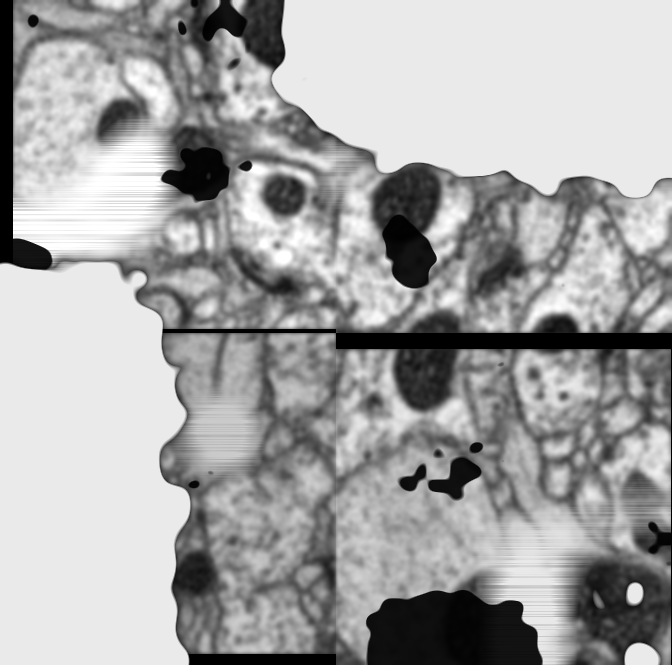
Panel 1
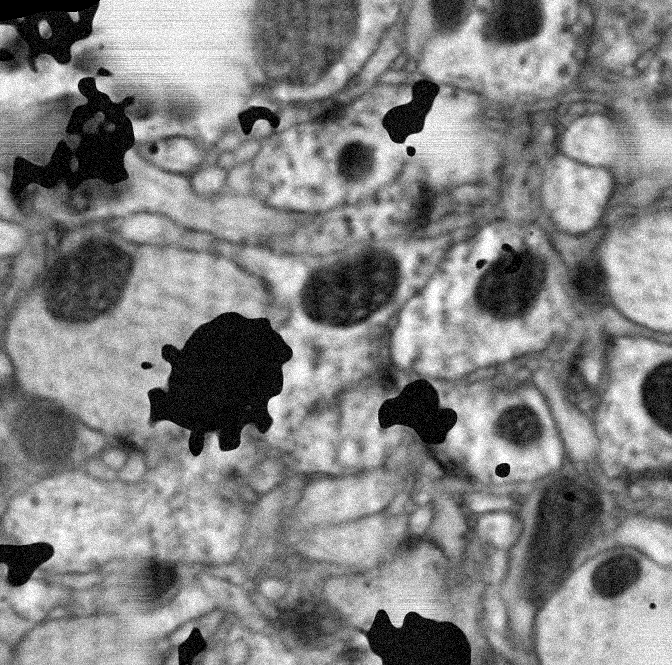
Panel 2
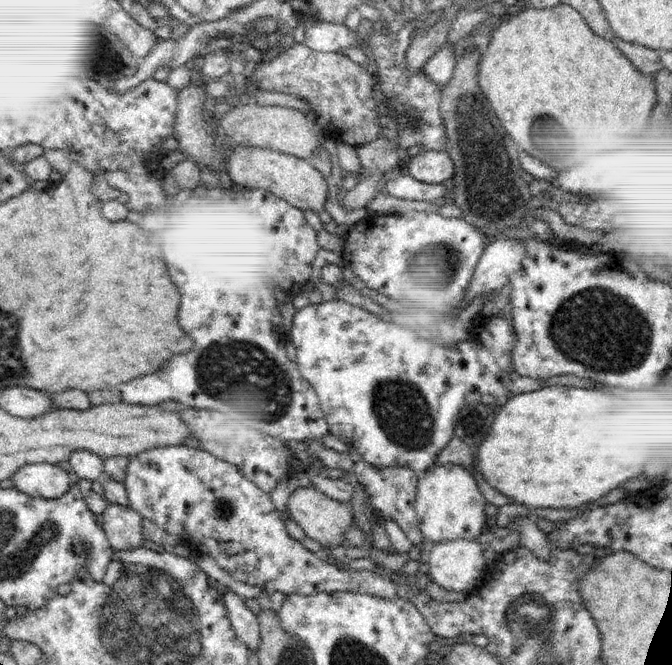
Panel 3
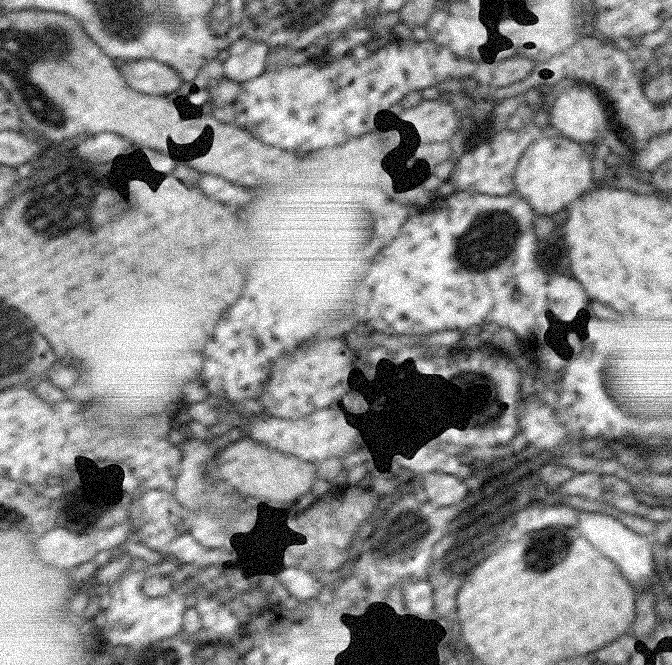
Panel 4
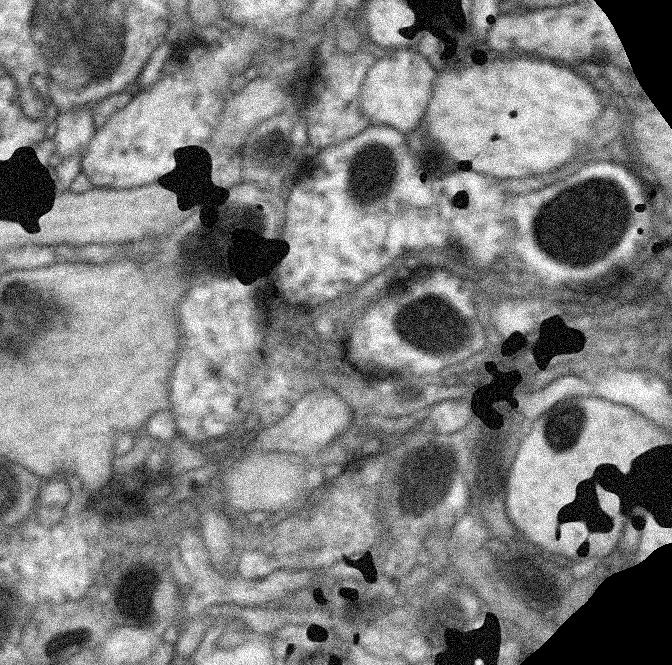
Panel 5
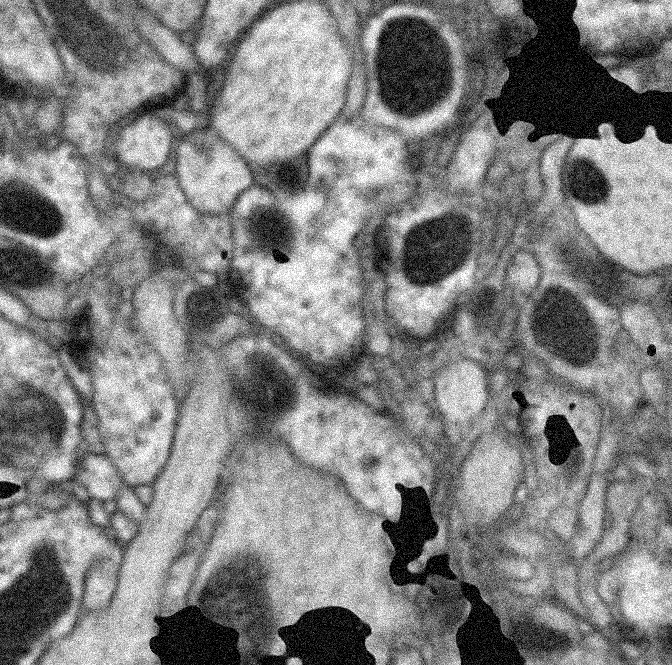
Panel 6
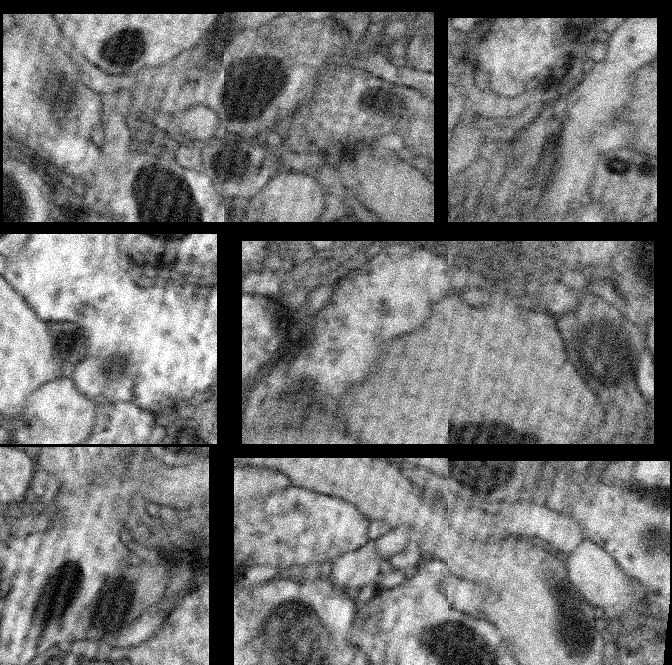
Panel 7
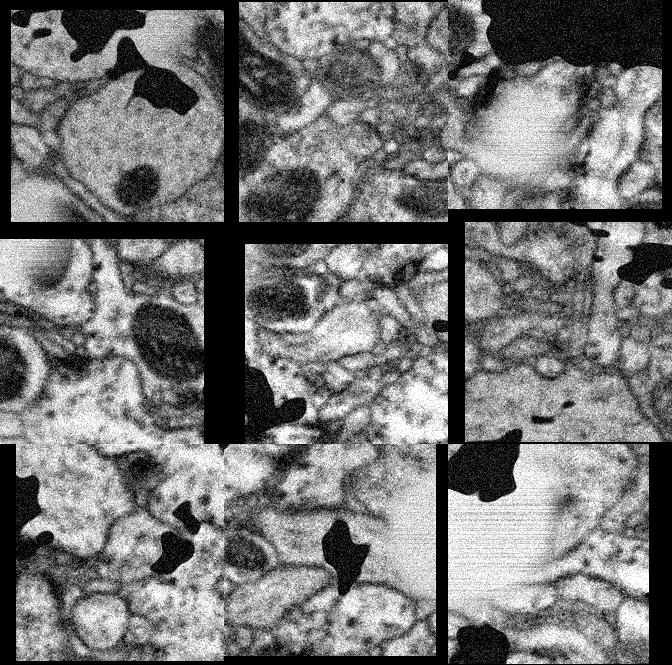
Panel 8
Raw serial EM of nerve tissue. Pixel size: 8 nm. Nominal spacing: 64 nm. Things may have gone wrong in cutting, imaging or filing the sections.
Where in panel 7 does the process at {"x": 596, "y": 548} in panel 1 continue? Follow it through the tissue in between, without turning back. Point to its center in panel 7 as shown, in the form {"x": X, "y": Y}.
{"x": 553, "y": 631}

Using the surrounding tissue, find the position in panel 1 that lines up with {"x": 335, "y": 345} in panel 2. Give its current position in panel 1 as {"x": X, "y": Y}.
{"x": 378, "y": 383}

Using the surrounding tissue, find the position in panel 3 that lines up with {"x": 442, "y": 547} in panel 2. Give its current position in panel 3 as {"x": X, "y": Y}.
{"x": 376, "y": 137}

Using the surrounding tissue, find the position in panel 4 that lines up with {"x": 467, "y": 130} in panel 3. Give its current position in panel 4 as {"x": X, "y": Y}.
{"x": 465, "y": 536}

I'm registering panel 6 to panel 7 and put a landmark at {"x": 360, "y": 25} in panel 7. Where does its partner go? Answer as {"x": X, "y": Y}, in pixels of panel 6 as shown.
{"x": 642, "y": 432}

